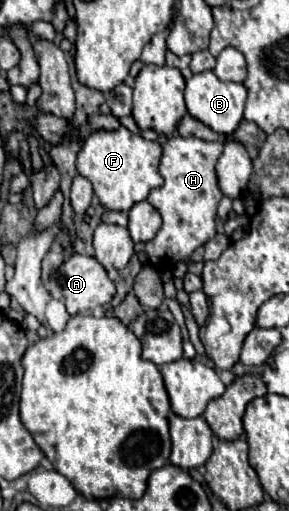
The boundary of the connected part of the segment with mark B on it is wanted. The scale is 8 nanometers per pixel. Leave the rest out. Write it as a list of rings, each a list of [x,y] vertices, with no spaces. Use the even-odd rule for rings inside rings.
[[[213,72],[193,74],[187,80],[185,88],[185,104],[193,118],[207,124],[217,134],[231,134],[237,124],[243,120],[243,106],[247,100],[247,88],[241,82],[223,82]]]

